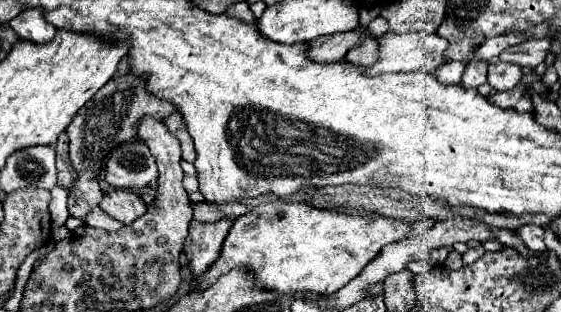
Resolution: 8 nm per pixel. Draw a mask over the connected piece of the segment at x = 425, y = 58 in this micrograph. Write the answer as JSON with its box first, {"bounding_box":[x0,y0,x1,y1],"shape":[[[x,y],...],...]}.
{"bounding_box":[366,32,446,74],"shape":[[[386,32],[378,38],[378,60],[366,68],[366,74],[386,72],[412,72],[412,70],[436,70],[444,64],[446,42],[438,34],[424,36],[422,32],[394,34]]]}

